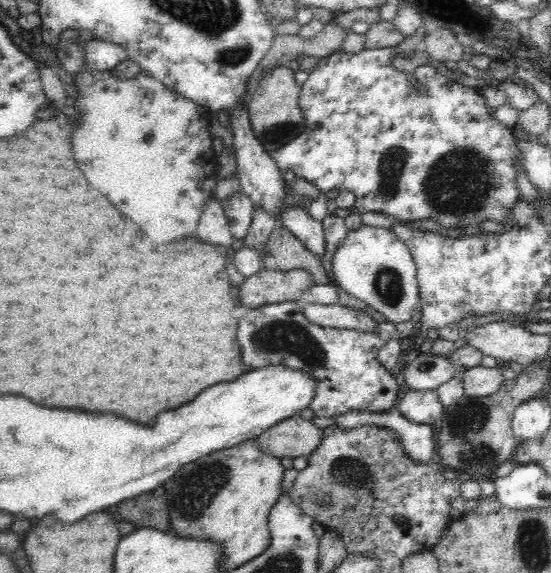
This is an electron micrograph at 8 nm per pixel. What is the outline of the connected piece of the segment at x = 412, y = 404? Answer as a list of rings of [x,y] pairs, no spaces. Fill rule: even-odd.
[[[408,391],[399,402],[397,410],[412,423],[434,425],[443,416],[443,407],[435,391]]]

